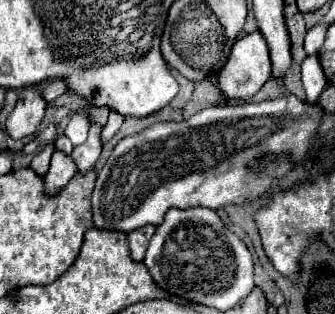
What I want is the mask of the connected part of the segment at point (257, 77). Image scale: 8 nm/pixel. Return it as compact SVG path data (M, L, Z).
M252 32L236 40L218 82L230 100L252 98L272 78L272 62L264 36Z

